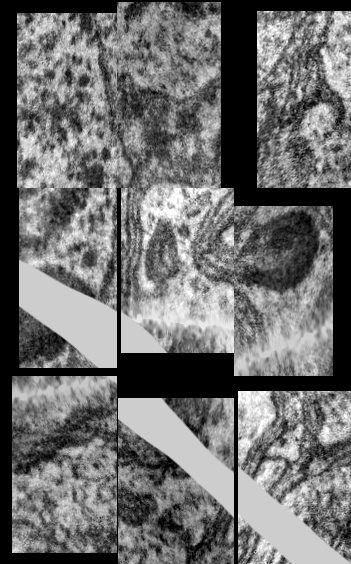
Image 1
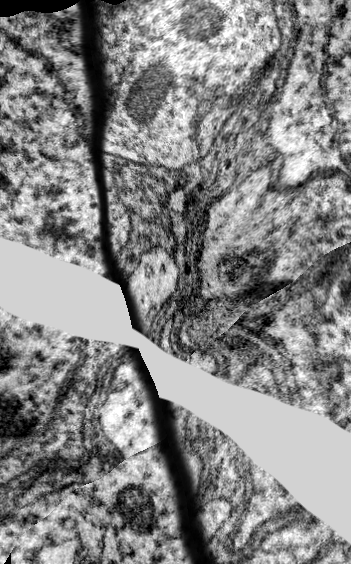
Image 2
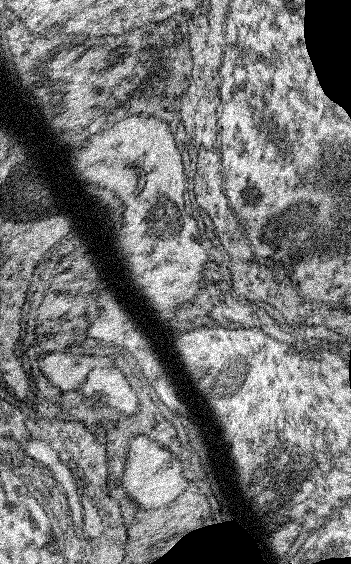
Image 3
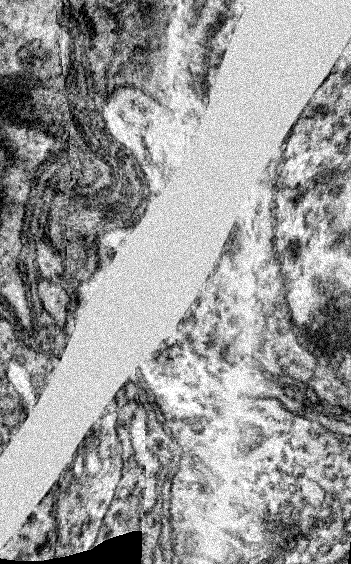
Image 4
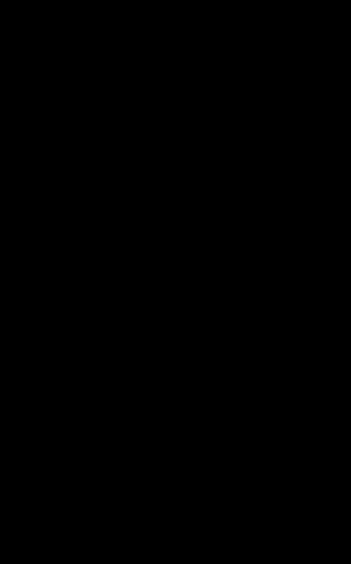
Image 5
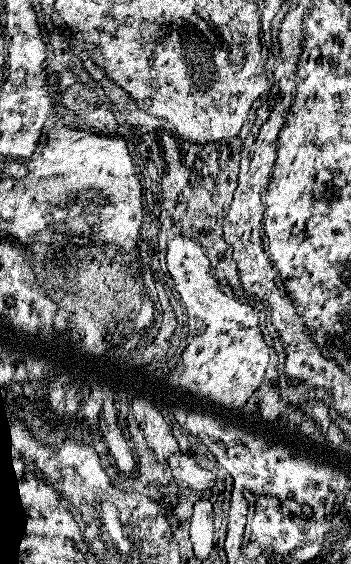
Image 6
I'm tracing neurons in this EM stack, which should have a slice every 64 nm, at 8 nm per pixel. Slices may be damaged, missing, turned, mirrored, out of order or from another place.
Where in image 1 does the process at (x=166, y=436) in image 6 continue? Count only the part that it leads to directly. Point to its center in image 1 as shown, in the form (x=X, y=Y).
(x=288, y=446)

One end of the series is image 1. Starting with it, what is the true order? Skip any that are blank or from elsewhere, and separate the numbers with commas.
1, 3, 4, 2, 6

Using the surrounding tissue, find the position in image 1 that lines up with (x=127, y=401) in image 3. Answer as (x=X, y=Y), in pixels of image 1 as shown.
(x=224, y=544)

